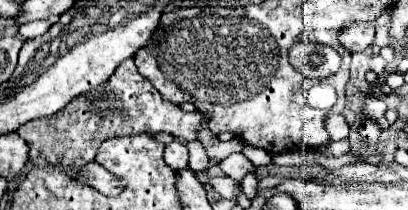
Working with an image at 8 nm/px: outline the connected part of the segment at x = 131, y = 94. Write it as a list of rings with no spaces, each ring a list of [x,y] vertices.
[[[125,59],[109,81],[101,83],[89,93],[77,95],[61,111],[51,117],[35,119],[17,131],[29,145],[29,161],[35,167],[59,167],[67,177],[77,181],[77,173],[91,161],[95,161],[97,147],[117,135],[133,133],[171,133],[183,141],[199,141],[199,125],[208,122],[210,115],[181,111],[177,105],[161,99],[161,93],[137,73],[137,67],[131,59]]]

